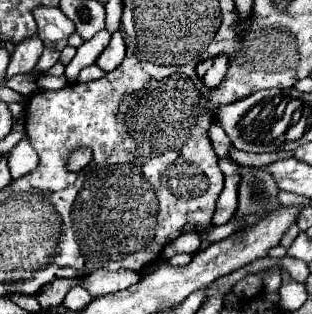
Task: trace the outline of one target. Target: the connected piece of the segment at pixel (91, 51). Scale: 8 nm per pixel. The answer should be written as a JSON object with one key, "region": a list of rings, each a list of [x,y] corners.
{"region":[[[107,29],[99,31],[91,41],[85,41],[79,49],[77,49],[77,55],[71,59],[71,63],[65,67],[65,77],[69,79],[69,83],[73,83],[79,75],[79,71],[83,67],[89,67],[97,61],[97,57],[103,53],[103,49],[109,45],[109,39],[111,39],[111,33]]]}

